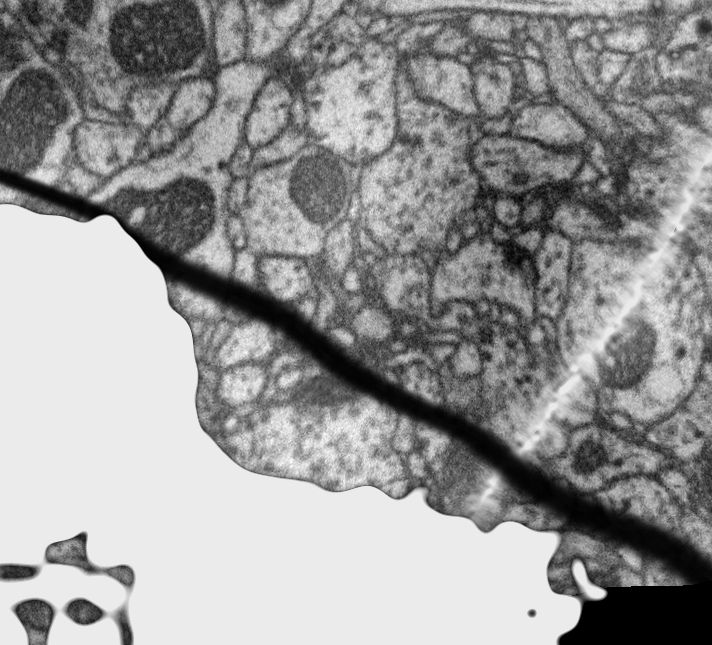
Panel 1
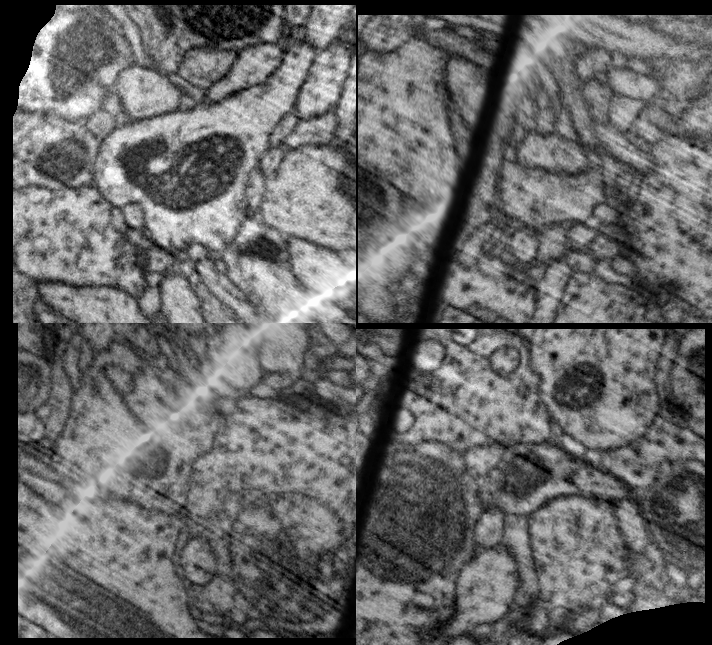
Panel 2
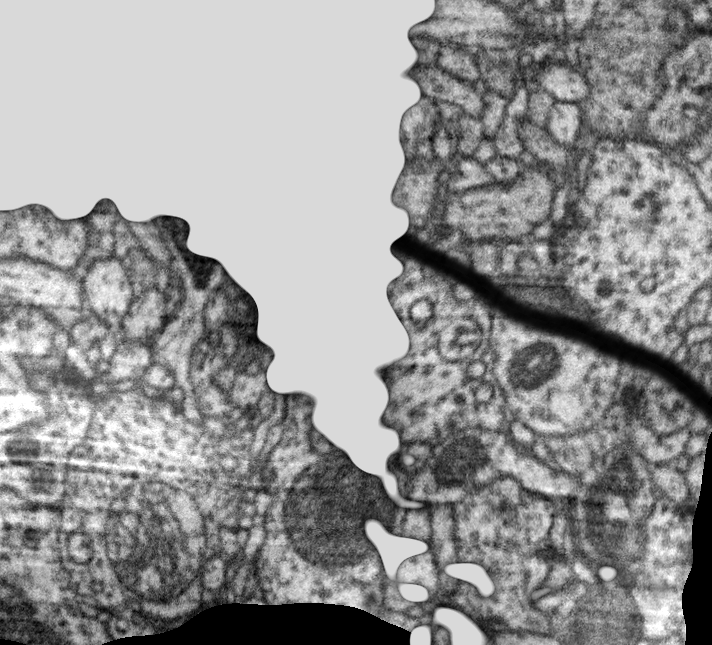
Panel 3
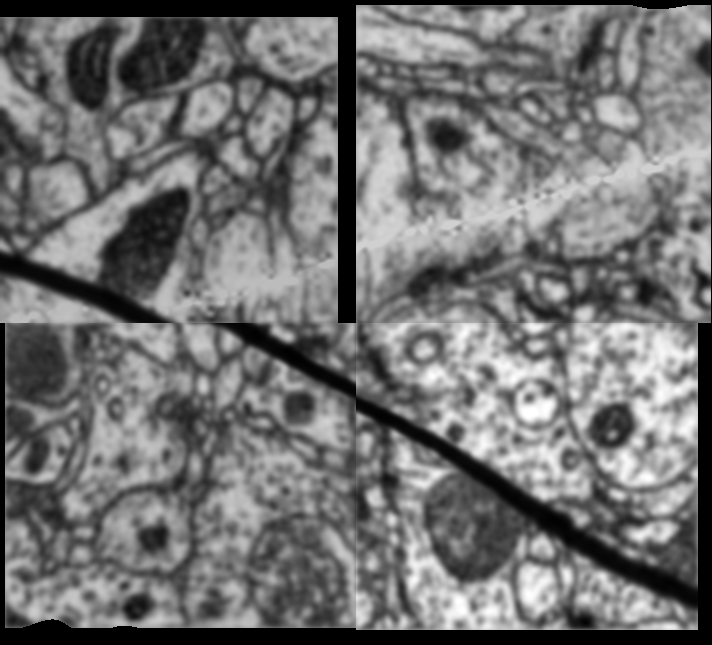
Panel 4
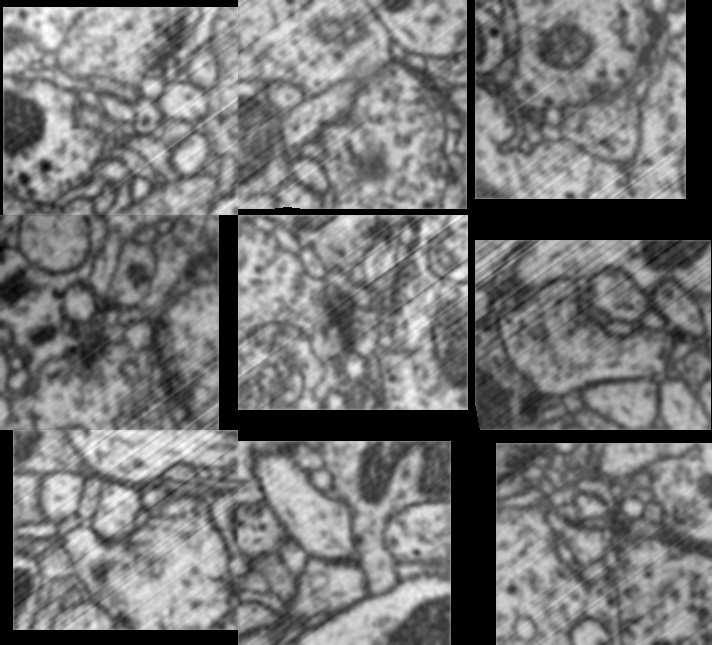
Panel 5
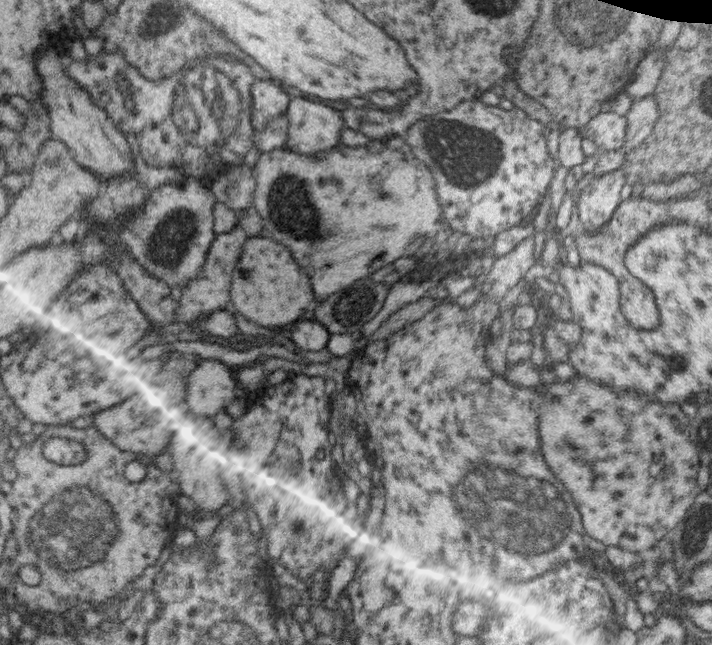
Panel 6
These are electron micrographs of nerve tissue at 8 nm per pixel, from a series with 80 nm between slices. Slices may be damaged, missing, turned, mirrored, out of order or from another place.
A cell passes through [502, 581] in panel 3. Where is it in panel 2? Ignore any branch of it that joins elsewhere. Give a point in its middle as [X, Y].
[577, 544]

